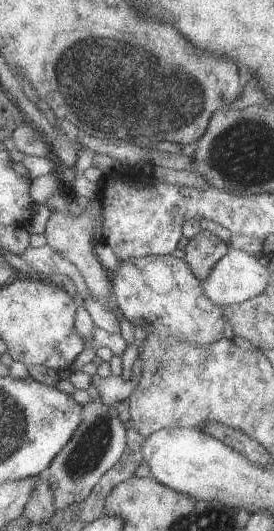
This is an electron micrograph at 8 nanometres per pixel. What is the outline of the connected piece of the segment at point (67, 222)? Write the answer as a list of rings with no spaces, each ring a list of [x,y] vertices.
[[[97,198],[89,200],[88,207],[83,210],[76,210],[75,214],[68,215],[59,210],[50,209],[48,219],[46,221],[46,227],[44,229],[44,236],[46,238],[46,244],[49,245],[56,253],[59,253],[63,258],[66,258],[81,274],[82,280],[85,286],[88,288],[90,295],[94,298],[94,301],[100,302],[106,309],[110,310],[114,308],[116,303],[115,297],[112,292],[112,284],[110,283],[109,272],[101,266],[99,259],[93,251],[92,238],[94,236],[94,222],[98,221],[100,211],[102,208]]]

